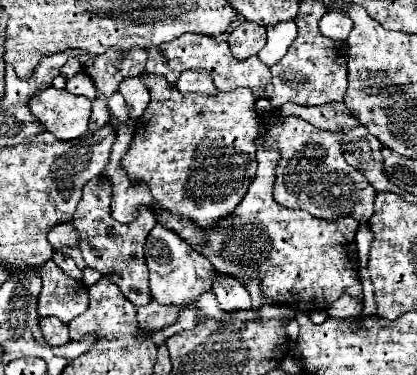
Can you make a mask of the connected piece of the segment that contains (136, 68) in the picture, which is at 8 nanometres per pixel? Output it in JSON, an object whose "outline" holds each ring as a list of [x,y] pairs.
{"outline":[[[134,48],[130,52],[104,52],[84,60],[84,72],[94,80],[100,94],[110,98],[124,78],[140,76],[146,66],[146,50]]]}

